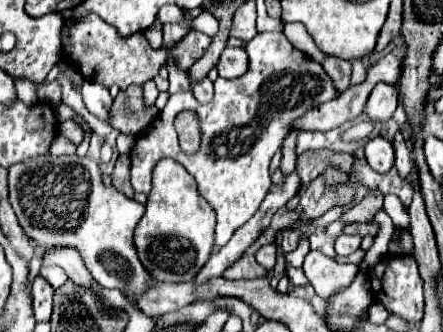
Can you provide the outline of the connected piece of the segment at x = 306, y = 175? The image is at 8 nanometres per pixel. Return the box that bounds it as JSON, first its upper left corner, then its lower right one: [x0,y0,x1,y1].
[297,150,351,184]

